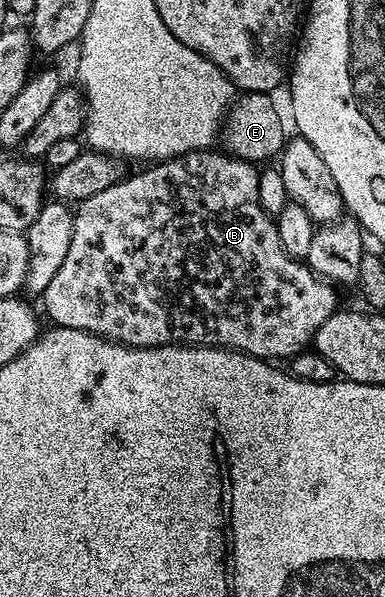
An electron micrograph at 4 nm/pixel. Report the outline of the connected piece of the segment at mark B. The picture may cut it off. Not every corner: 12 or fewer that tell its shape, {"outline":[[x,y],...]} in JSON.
{"outline":[[257,165],[79,201],[55,327],[287,361],[338,311]]}

